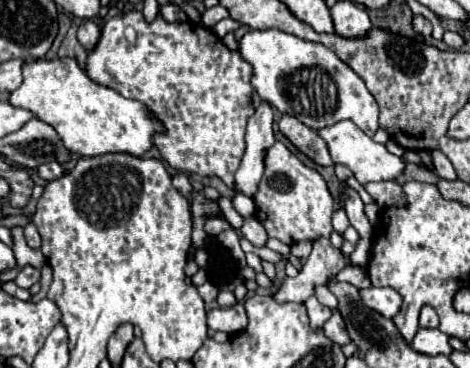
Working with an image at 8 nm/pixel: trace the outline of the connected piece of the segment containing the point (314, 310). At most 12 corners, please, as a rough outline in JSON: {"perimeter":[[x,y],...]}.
{"perimeter":[[316,297],[306,303],[310,325],[322,327],[332,311],[318,303]]}

